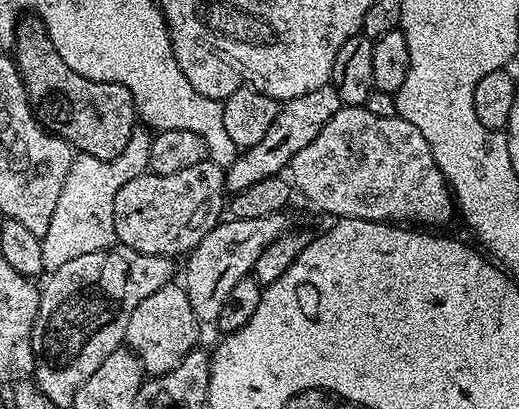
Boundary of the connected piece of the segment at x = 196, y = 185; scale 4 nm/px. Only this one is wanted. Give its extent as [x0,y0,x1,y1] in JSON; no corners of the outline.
[114,158,227,257]

